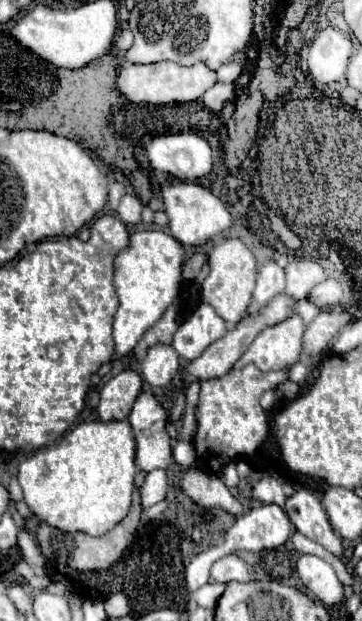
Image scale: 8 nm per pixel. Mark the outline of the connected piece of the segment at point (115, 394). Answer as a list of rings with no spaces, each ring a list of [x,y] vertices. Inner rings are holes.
[[[122,371],[108,379],[100,391],[98,415],[102,421],[128,419],[136,397],[142,391],[142,379],[136,371]]]

